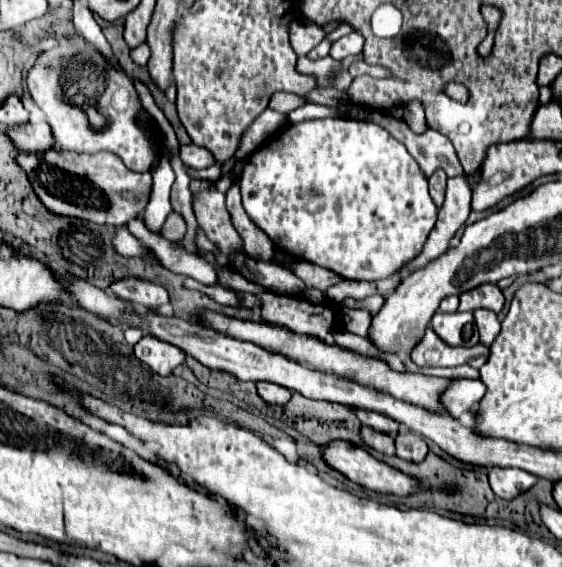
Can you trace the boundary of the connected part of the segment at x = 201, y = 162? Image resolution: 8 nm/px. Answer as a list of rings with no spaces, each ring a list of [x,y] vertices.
[[[182,145],[180,159],[186,167],[192,167],[192,169],[206,169],[216,163],[210,151],[204,151],[204,147],[196,147],[196,145]]]

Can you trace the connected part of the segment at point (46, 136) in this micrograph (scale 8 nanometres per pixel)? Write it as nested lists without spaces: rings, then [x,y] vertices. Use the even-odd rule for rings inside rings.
[[[22,123],[6,127],[6,137],[20,151],[46,151],[52,145],[52,131],[46,123]]]

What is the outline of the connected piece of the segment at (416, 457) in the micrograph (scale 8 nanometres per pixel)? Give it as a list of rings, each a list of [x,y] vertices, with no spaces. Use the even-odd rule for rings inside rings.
[[[400,431],[396,435],[396,455],[400,459],[412,461],[412,463],[422,463],[426,453],[428,453],[426,441],[420,435],[416,435],[412,431]]]

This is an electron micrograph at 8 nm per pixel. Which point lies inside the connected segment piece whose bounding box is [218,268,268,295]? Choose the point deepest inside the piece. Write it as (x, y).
(228, 277)

